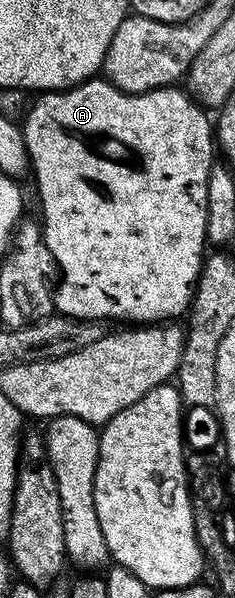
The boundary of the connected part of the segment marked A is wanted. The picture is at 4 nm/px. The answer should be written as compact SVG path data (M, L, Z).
M90 79L82 81L79 85L74 85L71 89L63 89L60 91L45 91L40 94L41 97L37 102L28 106L27 112L23 117L23 124L20 126L21 133L25 139L26 151L29 156L29 164L31 166L31 176L37 180L37 197L41 200L41 217L39 216L39 224L43 230L43 240L48 256L53 257L55 264L61 268L61 282L56 282L55 292L53 295L53 304L56 312L62 317L74 317L80 321L95 321L98 323L110 323L109 321L121 321L117 323L165 323L170 319L177 319L177 316L188 314L190 305L193 302L194 289L197 286L197 278L201 273L201 262L207 256L207 179L211 167L215 164L215 129L211 124L211 117L202 106L193 100L192 96L184 88L166 87L155 90L149 90L146 93L125 93L119 87L115 86L106 79Z

